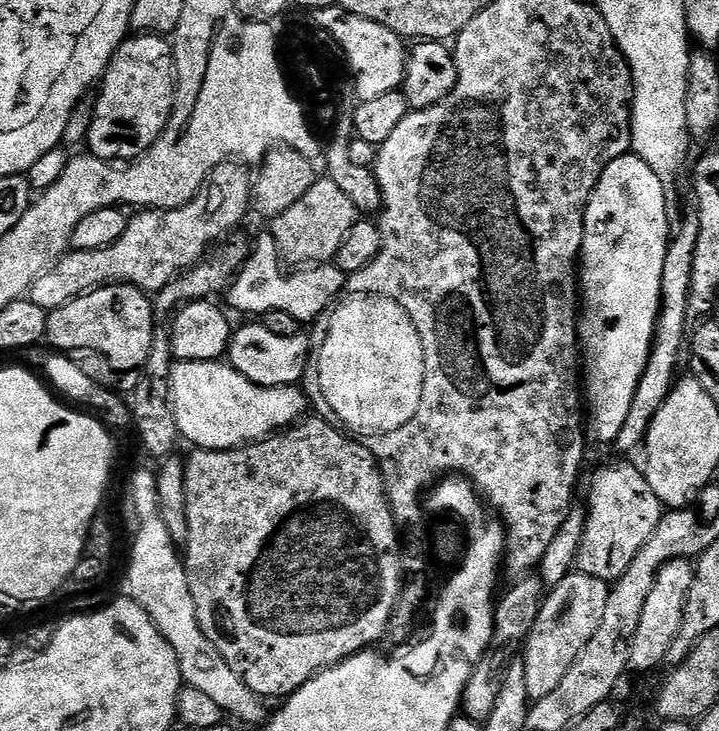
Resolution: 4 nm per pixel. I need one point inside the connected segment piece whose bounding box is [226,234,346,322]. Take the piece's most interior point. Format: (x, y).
(262, 285)

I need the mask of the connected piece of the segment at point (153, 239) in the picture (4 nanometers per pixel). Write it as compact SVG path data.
M236 162L220 164L186 206L137 211L136 217L133 215L129 219L118 242L93 252L65 252L57 264L47 268L32 284L30 298L34 306L42 306L42 310L50 313L105 284L132 284L149 294L161 292L165 286L195 268L213 246L239 229L236 227L243 222L244 215L249 215L253 181L250 174L248 178L247 171L247 167Z

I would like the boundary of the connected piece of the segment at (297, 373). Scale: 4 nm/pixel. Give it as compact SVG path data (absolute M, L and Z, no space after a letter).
M248 322L235 329L226 353L227 363L232 368L258 386L267 388L291 388L299 385L304 371L310 364L308 358L307 335L301 334L294 338L281 338L279 334L270 334L263 323Z

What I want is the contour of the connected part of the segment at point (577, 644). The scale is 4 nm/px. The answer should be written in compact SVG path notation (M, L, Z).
M574 570L545 595L544 605L540 607L538 618L522 649L529 701L546 698L546 694L551 694L557 688L558 682L566 678L578 654L582 654L590 638L594 638L602 622L602 614L606 614L609 591L609 581L590 578L590 574Z

